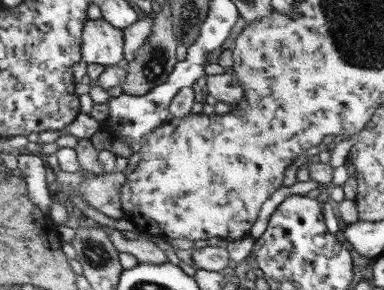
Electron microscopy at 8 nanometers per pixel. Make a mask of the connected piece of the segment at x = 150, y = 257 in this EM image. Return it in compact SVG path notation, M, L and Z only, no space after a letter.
M112 229L110 237L119 252L132 254L139 263L164 264L168 262L166 254L158 248L158 244L152 242L148 235L144 236L144 231L142 230L133 240L126 238L122 231L117 229Z

